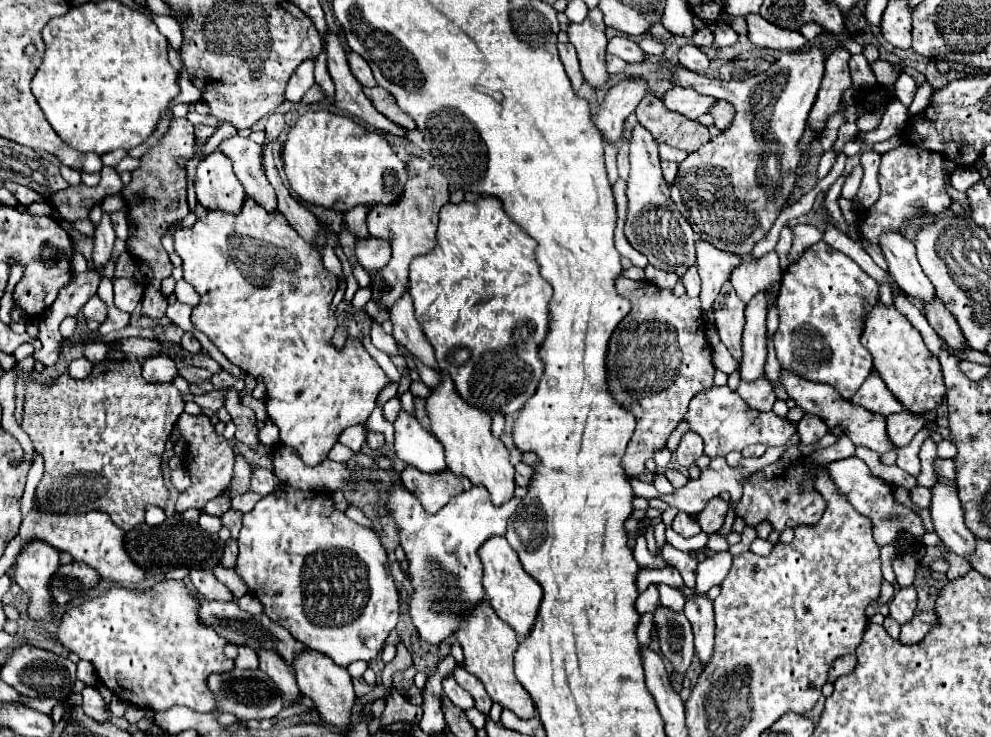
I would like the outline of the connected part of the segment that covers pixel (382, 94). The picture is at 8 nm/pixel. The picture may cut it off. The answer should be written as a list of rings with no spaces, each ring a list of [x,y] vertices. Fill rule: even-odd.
[[[375,86],[375,88],[363,88],[363,92],[371,100],[371,104],[383,116],[387,116],[391,122],[395,122],[395,124],[399,124],[399,126],[403,126],[407,130],[413,130],[415,128],[415,122],[411,122],[411,118],[403,110],[399,110],[395,106],[395,100],[391,98],[391,94],[387,94],[383,88],[379,88],[379,86]]]

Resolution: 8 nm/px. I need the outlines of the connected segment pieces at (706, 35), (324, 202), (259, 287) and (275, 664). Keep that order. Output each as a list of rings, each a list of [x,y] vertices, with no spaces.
[[[701,28],[701,30],[697,30],[695,34],[693,34],[693,44],[695,46],[701,46],[701,48],[707,48],[707,46],[711,46],[713,42],[715,42],[715,36],[713,36],[713,32],[709,30],[709,28]]]
[[[307,110],[291,126],[283,146],[283,164],[293,192],[303,202],[337,212],[347,212],[357,204],[369,208],[395,204],[407,182],[405,164],[397,158],[383,134],[327,110]]]
[[[245,200],[243,204],[243,212],[239,216],[233,216],[233,214],[211,214],[207,212],[205,216],[201,216],[191,228],[185,228],[185,230],[177,230],[173,234],[173,240],[175,240],[175,252],[181,256],[183,260],[183,278],[197,290],[197,294],[201,296],[201,304],[193,310],[191,314],[191,322],[197,330],[201,330],[225,356],[231,364],[239,366],[245,374],[251,374],[259,380],[265,382],[265,388],[267,388],[267,396],[265,396],[265,404],[267,404],[267,412],[269,412],[269,418],[273,420],[273,424],[281,430],[281,446],[289,446],[297,452],[297,456],[303,460],[303,464],[307,466],[317,466],[321,462],[327,460],[327,454],[329,450],[339,442],[339,436],[345,428],[353,426],[353,424],[365,424],[365,420],[371,416],[373,408],[375,408],[375,398],[377,394],[391,384],[391,378],[381,370],[381,366],[369,356],[369,352],[363,348],[363,344],[359,340],[351,340],[345,344],[343,350],[335,350],[333,346],[329,346],[329,338],[333,336],[335,332],[335,326],[337,326],[337,320],[335,320],[335,314],[333,310],[329,308],[331,306],[331,300],[337,292],[337,280],[333,274],[329,274],[323,266],[321,266],[321,260],[319,260],[319,254],[317,250],[313,250],[291,226],[289,222],[281,216],[281,214],[267,214],[257,202],[251,202]]]
[[[259,650],[259,668],[275,682],[277,690],[281,692],[283,704],[289,704],[297,698],[299,688],[295,686],[295,674],[293,670],[279,658],[279,654],[273,654],[271,650]]]

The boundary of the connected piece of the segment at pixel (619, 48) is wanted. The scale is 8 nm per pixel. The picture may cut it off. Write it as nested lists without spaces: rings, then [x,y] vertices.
[[[611,38],[607,44],[607,54],[619,56],[629,64],[643,64],[647,60],[647,54],[629,38]]]

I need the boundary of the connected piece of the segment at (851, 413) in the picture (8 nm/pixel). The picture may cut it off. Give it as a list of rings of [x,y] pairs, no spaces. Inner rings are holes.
[[[781,370],[781,382],[787,388],[789,398],[793,398],[795,404],[805,414],[819,416],[829,426],[829,430],[839,426],[843,430],[843,436],[851,438],[851,442],[855,446],[865,446],[865,448],[871,448],[871,450],[875,450],[879,454],[883,454],[887,450],[893,450],[891,442],[887,442],[885,418],[881,414],[871,414],[871,412],[863,410],[861,406],[851,406],[851,402],[839,398],[839,394],[835,394],[835,390],[831,390],[831,386],[815,384],[815,382],[803,382],[803,378],[795,378],[795,374],[787,374],[785,370]]]

